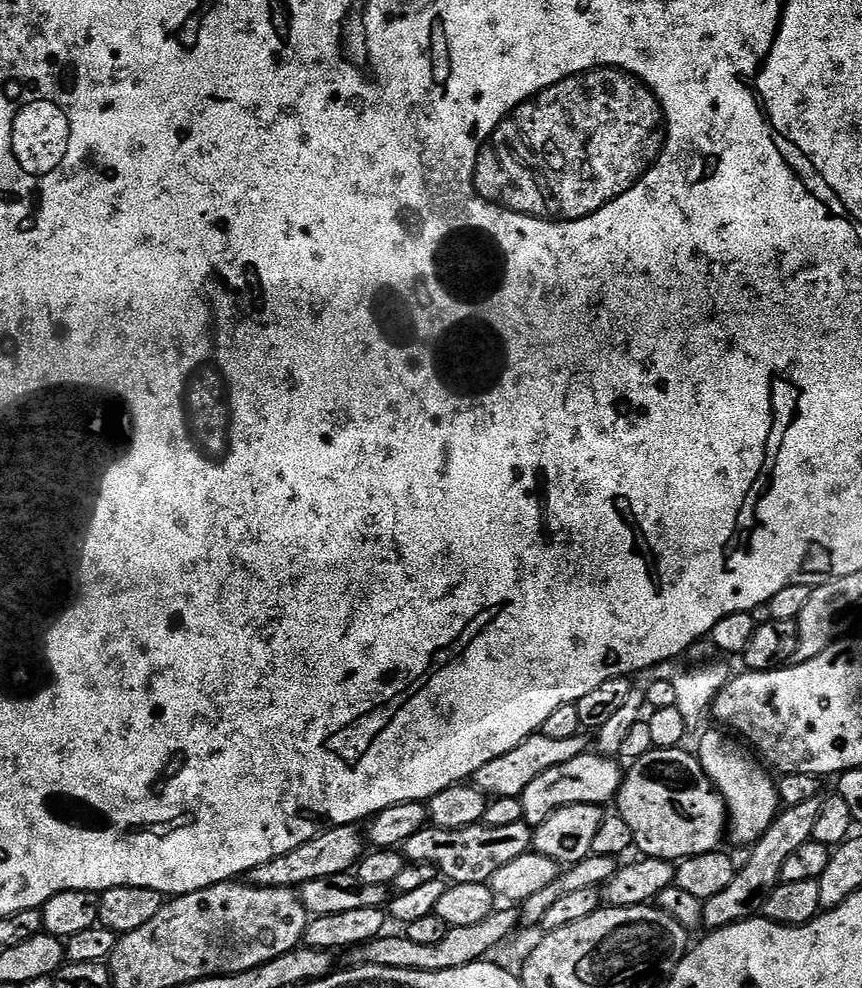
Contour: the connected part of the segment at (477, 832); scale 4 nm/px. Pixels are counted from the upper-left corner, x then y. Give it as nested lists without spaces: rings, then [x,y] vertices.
[[[523,820],[513,822],[511,826],[490,826],[481,822],[466,826],[462,830],[442,830],[426,826],[418,830],[418,834],[406,838],[406,842],[402,845],[402,855],[407,863],[434,866],[437,873],[452,884],[487,884],[488,879],[501,866],[506,866],[514,862],[514,858],[522,858],[522,854],[529,852],[532,848],[533,831],[533,825],[526,824]]]

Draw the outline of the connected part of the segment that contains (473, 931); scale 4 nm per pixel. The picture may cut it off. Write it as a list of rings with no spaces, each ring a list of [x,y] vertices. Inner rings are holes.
[[[508,906],[500,910],[494,910],[482,922],[474,922],[474,926],[458,926],[449,928],[446,938],[438,942],[438,946],[421,946],[419,942],[410,942],[406,934],[400,936],[388,936],[381,934],[369,944],[363,945],[363,963],[386,966],[394,970],[418,970],[419,972],[441,972],[442,970],[454,970],[458,966],[467,964],[479,964],[485,959],[487,952],[492,952],[522,920],[521,913],[515,907]]]

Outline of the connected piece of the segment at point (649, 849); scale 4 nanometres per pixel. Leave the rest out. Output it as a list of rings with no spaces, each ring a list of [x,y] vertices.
[[[651,748],[642,758],[631,761],[632,768],[623,773],[620,782],[620,793],[614,801],[618,814],[630,826],[633,845],[641,848],[643,855],[657,860],[679,862],[689,856],[715,852],[726,840],[726,809],[724,799],[716,793],[706,770],[702,770],[699,755],[684,752],[678,748]]]

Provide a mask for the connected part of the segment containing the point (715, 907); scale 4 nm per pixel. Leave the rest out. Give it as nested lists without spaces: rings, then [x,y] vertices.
[[[820,796],[810,798],[810,802],[801,802],[798,806],[784,808],[774,818],[774,822],[762,834],[762,838],[756,841],[752,848],[750,866],[736,873],[734,882],[722,890],[722,894],[714,894],[714,898],[704,901],[704,928],[715,930],[725,928],[731,924],[737,924],[743,920],[753,919],[763,909],[766,898],[774,891],[780,883],[780,871],[786,863],[786,858],[798,850],[807,840],[812,839],[814,834],[814,822],[822,811],[824,800]]]

